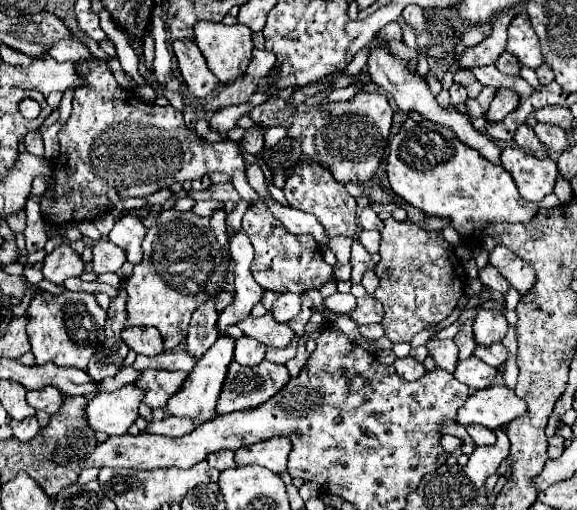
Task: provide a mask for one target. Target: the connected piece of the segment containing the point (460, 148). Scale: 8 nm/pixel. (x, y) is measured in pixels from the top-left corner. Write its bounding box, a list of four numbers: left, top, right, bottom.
[387,119,561,239]

